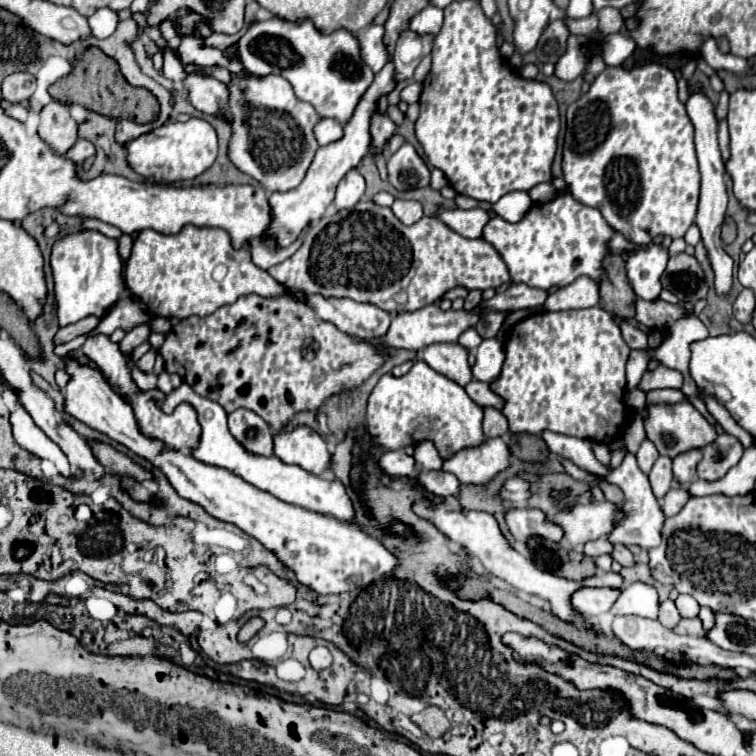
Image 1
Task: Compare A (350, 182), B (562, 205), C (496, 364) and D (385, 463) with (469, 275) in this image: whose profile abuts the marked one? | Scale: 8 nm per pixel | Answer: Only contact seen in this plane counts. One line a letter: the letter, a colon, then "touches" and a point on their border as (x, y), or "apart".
A: touches (348, 208)
B: touches (500, 257)
C: apart
D: apart

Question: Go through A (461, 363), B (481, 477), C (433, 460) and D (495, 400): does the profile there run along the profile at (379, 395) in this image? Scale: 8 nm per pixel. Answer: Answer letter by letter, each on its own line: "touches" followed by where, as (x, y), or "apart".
A: touches (441, 373)
B: touches (465, 447)
C: touches (432, 443)
D: touches (472, 399)

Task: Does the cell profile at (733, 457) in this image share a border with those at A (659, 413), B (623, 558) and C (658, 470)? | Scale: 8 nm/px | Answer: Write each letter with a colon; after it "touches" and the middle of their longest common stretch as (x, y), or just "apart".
A: touches (710, 442)
B: apart
C: apart

